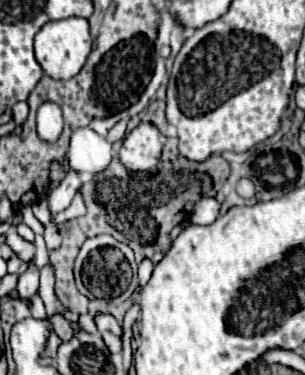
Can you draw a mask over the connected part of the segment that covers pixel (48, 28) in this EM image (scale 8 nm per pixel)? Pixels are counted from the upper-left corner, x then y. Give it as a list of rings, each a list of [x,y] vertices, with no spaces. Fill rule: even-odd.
[[[65,18],[57,22],[47,22],[35,36],[35,58],[47,76],[55,80],[69,80],[79,74],[79,70],[87,62],[91,44],[93,38],[89,34],[89,22],[85,18]]]

